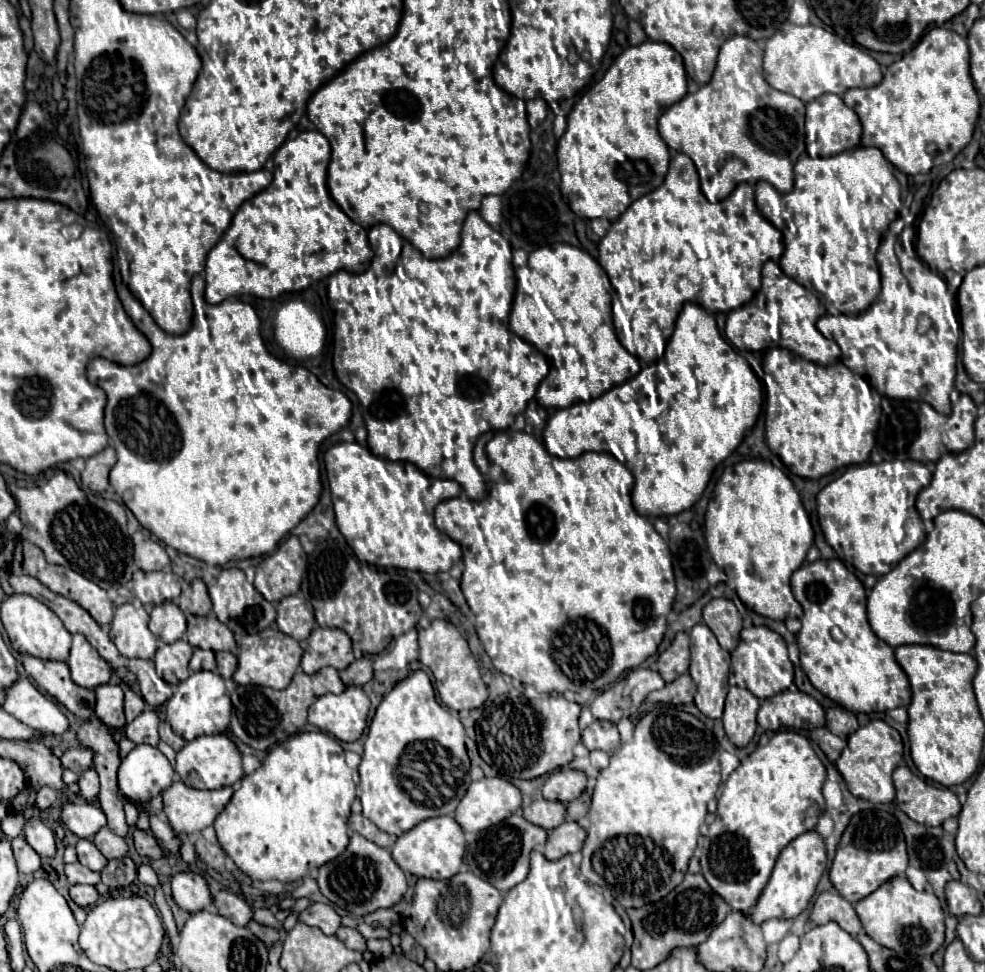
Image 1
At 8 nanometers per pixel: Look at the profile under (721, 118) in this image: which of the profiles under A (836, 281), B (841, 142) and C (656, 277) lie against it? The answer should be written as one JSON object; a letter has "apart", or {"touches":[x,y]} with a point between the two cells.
{"A":{"touches":[793,179]},"B":{"touches":[804,132]},"C":{"touches":[699,180]}}

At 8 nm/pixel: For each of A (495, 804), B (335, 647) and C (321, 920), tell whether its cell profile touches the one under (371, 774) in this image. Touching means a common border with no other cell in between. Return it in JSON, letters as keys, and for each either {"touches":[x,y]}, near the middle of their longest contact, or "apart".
{"A":{"touches":[461,799]},"B":"apart","C":"apart"}

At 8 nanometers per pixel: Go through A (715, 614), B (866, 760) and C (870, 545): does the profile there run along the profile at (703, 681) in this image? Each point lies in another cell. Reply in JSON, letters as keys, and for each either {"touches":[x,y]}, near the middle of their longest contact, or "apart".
{"A":{"touches":[716,637]},"B":"apart","C":"apart"}

